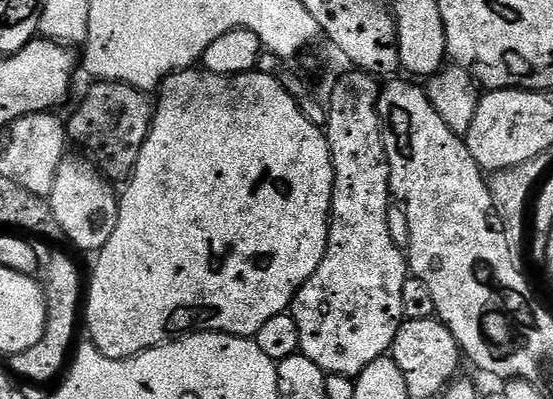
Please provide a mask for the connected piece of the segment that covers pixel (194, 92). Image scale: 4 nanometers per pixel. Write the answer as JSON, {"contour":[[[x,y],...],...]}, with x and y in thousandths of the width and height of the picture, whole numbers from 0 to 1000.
{"contour":[[[347,168],[344,173],[329,173],[325,183],[315,183],[300,193],[284,226],[284,241],[288,241],[288,256],[280,253],[277,263],[273,323],[268,328],[268,343],[253,373],[244,424],[228,456],[226,469],[230,469],[230,476],[224,484],[221,476],[215,494],[215,556],[197,599],[197,609],[190,609],[190,619],[177,627],[174,644],[179,647],[172,654],[172,677],[166,679],[165,704],[161,694],[161,712],[154,724],[154,825],[157,815],[159,830],[165,832],[165,845],[161,845],[163,862],[174,865],[183,880],[183,890],[190,890],[197,900],[244,895],[251,885],[260,885],[277,870],[297,865],[302,855],[313,855],[316,847],[342,835],[363,835],[369,830],[378,835],[412,835],[414,840],[458,850],[465,840],[465,830],[472,830],[472,820],[479,820],[479,810],[486,810],[486,799],[494,799],[494,789],[508,789],[524,777],[526,757],[532,754],[537,729],[561,699],[566,679],[573,679],[573,669],[591,627],[591,581],[599,566],[599,491],[602,489],[602,449],[606,446],[591,338],[579,316],[568,313],[552,293],[539,251],[528,243],[523,228],[515,228],[505,206],[503,190],[456,178],[416,193],[414,188],[382,183],[376,173],[365,168]]]}

